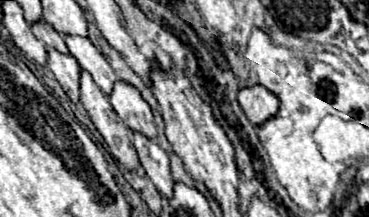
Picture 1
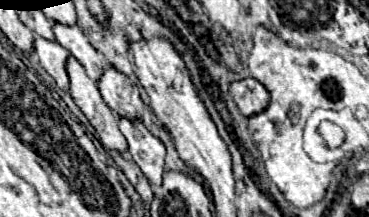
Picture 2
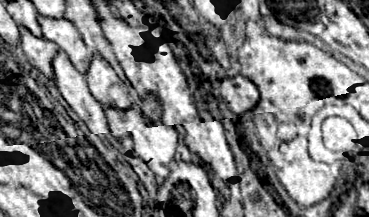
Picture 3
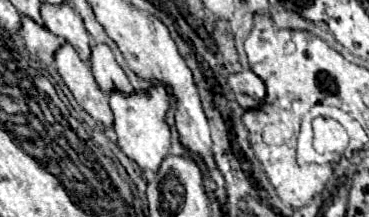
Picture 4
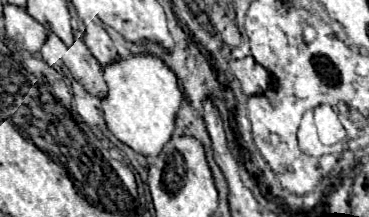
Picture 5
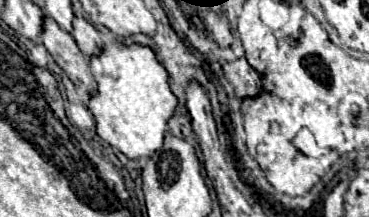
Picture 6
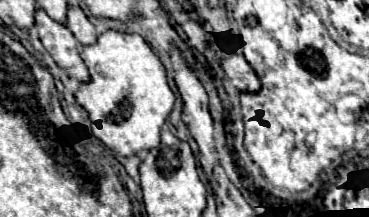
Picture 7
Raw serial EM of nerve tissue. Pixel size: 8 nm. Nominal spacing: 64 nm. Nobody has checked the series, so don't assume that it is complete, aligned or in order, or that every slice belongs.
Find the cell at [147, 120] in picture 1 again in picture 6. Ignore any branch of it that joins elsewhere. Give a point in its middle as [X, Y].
[87, 36]

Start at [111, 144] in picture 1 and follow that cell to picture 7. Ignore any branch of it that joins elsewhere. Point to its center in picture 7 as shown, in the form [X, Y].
[62, 46]

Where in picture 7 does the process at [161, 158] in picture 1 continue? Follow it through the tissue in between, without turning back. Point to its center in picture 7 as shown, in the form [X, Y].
[129, 101]

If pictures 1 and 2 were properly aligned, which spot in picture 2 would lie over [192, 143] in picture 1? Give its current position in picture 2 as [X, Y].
[185, 139]

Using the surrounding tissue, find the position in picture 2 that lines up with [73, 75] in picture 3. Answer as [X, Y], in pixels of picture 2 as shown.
[81, 74]

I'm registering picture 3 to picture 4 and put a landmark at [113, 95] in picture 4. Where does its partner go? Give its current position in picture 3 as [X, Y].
[105, 96]

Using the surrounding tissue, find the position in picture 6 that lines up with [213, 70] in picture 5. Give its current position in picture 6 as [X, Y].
[208, 76]

